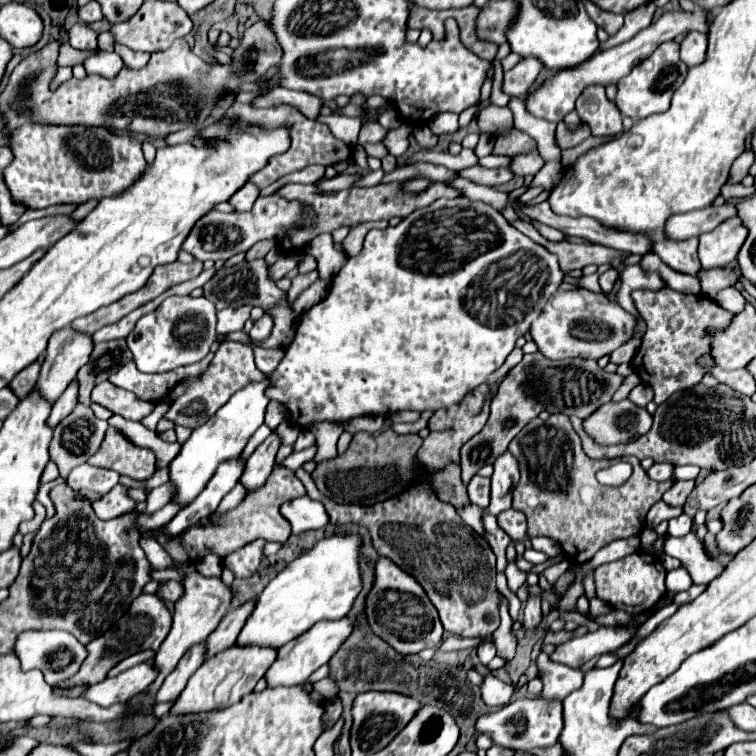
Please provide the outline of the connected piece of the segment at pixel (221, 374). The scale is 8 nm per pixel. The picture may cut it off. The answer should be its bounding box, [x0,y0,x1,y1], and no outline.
[165,340,265,428]

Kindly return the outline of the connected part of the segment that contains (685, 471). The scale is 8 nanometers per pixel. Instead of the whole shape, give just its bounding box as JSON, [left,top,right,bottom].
[674,465,700,480]

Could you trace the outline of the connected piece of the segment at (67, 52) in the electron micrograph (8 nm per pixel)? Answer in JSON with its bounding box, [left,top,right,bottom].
[59,44,97,66]

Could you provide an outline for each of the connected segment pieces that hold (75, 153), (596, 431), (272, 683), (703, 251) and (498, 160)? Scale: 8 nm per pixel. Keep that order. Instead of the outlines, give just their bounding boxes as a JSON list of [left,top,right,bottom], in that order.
[[3,124,147,208],[583,398,651,444],[265,618,353,688],[699,218,747,268],[479,154,513,170]]

